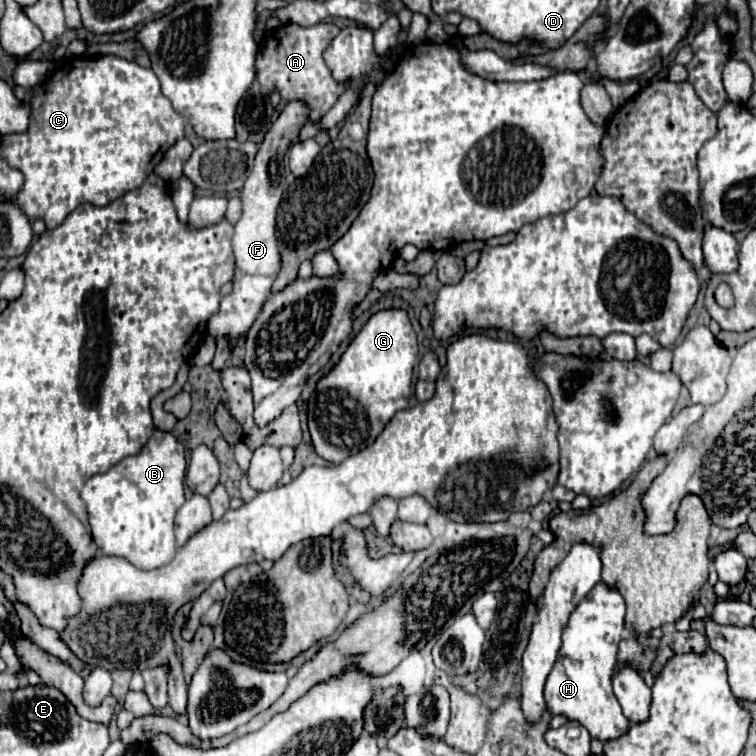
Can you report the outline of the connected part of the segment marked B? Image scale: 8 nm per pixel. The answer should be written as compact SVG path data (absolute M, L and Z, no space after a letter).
M156 430L140 454L120 460L108 472L96 474L86 482L86 486L82 488L82 498L88 504L88 522L100 554L126 558L140 570L160 568L174 558L176 554L174 516L176 510L184 504L184 474L186 474L184 452L186 452L184 446L170 432Z

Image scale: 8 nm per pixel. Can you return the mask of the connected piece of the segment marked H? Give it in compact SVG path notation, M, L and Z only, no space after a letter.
M600 582L584 602L578 604L578 608L572 612L570 616L570 624L566 626L564 634L562 634L562 648L560 648L560 656L546 680L546 704L550 708L552 714L564 714L570 720L580 722L592 738L606 742L606 740L614 740L620 738L628 732L628 718L622 714L622 708L612 692L612 672L614 672L614 664L616 664L616 652L618 652L618 642L624 630L624 598L608 588L604 582Z

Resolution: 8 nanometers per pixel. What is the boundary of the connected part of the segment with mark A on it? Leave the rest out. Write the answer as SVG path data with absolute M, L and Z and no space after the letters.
M320 22L310 28L302 28L298 24L282 24L276 28L276 32L266 32L256 54L256 80L262 94L270 96L274 90L278 90L284 102L300 100L312 110L312 114L308 114L308 122L320 122L346 90L342 82L332 78L332 72L322 56L328 48L328 42L332 42L338 32L340 28L328 22Z

